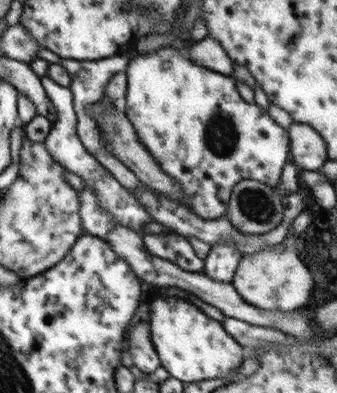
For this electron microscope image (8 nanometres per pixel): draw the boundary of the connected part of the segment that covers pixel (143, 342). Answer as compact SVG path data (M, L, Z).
M140 320L137 321L137 325L129 329L129 339L127 339L129 347L126 348L131 354L134 365L148 375L162 366L155 344L152 342L149 323L149 320Z

